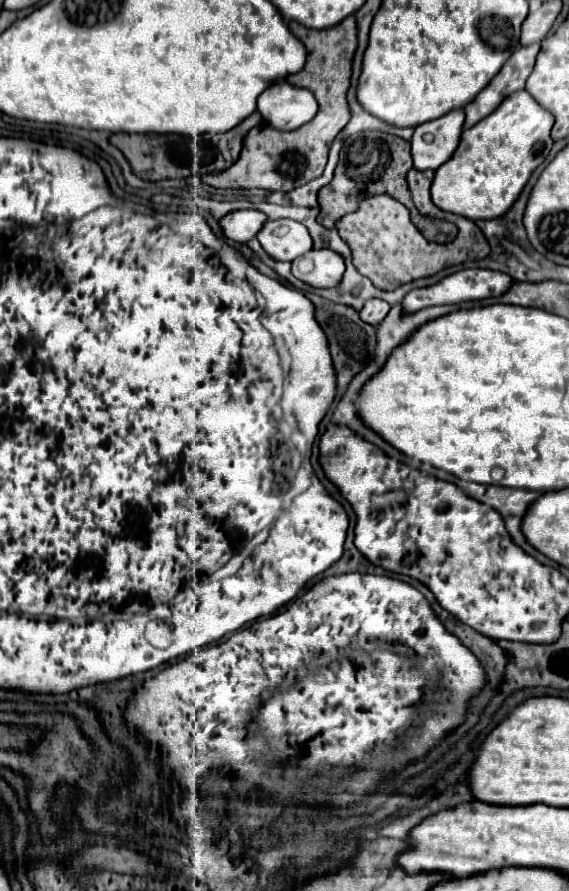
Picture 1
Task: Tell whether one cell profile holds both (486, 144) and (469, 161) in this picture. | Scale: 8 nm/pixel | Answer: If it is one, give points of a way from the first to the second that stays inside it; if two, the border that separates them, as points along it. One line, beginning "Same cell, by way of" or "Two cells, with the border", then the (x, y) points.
Same cell, by way of (478, 151)

